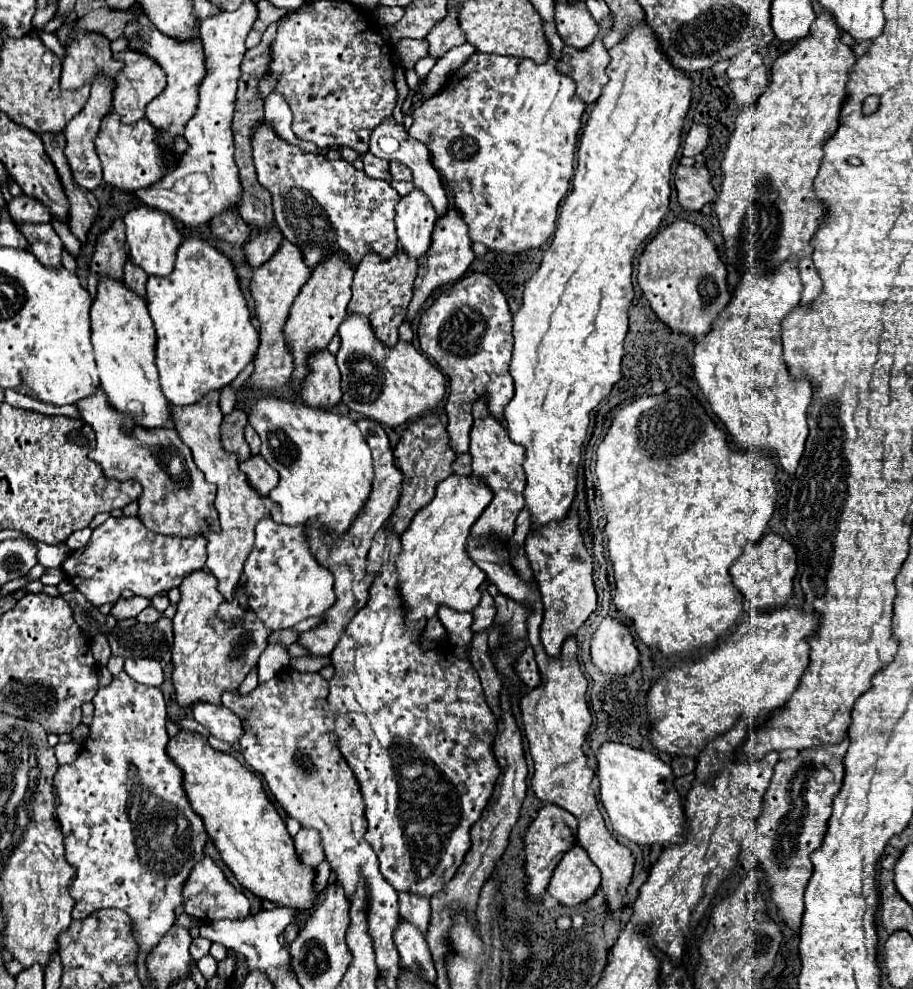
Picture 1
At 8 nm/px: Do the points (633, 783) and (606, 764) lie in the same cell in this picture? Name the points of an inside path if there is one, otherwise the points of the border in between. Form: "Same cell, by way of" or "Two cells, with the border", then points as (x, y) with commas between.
Same cell, by way of (622, 774)

